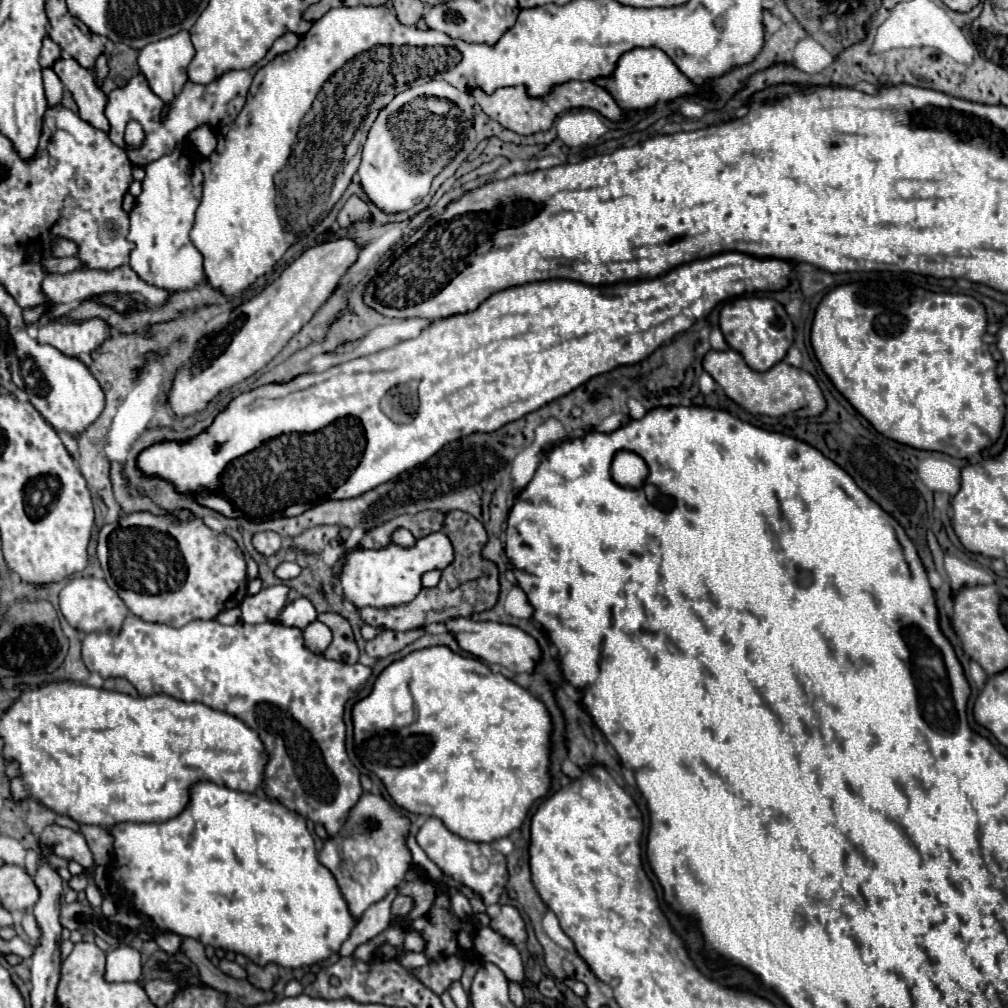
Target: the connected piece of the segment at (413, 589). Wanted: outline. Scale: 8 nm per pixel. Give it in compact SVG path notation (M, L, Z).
M440 532L416 540L416 546L406 550L396 544L390 544L384 550L350 550L346 556L344 572L340 576L340 586L344 598L352 602L358 610L364 606L384 608L384 606L404 604L414 600L416 594L422 590L420 576L434 568L438 570L446 568L452 562L452 556L454 556L452 544Z

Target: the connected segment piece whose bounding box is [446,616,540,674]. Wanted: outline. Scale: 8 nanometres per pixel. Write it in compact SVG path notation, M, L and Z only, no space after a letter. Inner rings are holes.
M452 618L446 622L446 628L450 634L454 634L458 646L476 656L482 662L492 662L508 668L514 674L520 672L532 672L536 660L540 658L540 648L532 636L528 636L524 630L516 626L506 626L506 624L496 624L496 622L476 622L470 618Z

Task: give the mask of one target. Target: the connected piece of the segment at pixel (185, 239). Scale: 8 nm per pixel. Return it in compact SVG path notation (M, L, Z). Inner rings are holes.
M184 140L176 144L172 154L146 164L144 172L142 192L130 210L130 232L126 236L136 246L130 254L130 268L144 282L168 292L194 288L204 276L202 254L190 240L194 212L202 198L200 158Z

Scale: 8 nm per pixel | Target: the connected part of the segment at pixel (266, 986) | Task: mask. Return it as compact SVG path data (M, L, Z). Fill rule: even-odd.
M238 956L236 960L238 960L238 964L242 964L244 968L248 968L248 980L250 980L250 984L254 984L256 988L260 988L260 990L270 990L270 988L276 984L276 980L278 980L278 966L276 966L276 964L258 966L258 964L252 964L250 960L248 960L248 964L246 964L246 958L244 958L244 956Z

